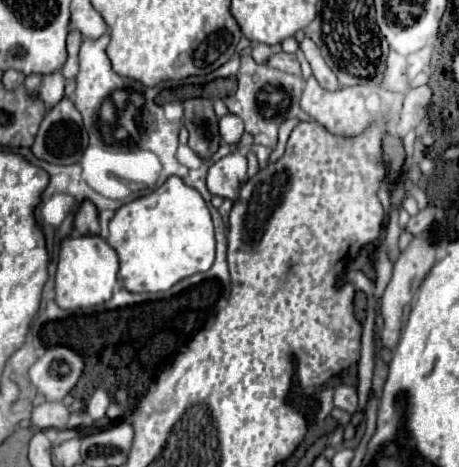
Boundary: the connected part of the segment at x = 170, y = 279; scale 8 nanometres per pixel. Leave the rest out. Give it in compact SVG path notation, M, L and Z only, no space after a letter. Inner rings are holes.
M170 176L152 194L132 200L130 204L124 204L120 210L116 210L114 218L110 220L108 244L118 254L118 262L120 262L118 278L128 292L162 292L192 274L206 272L214 262L216 240L214 240L212 216L200 192L186 186L178 176Z

